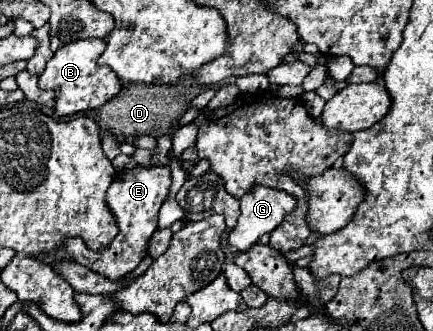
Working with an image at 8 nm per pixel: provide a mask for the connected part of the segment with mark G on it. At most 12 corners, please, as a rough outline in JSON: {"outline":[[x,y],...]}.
{"outline":[[255,185],[241,197],[229,245],[247,251],[297,207],[287,191]]}

